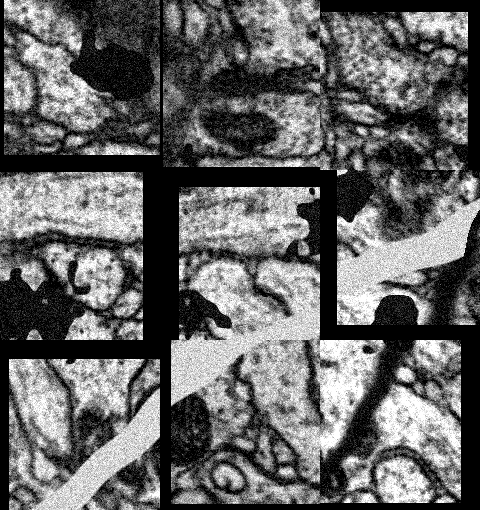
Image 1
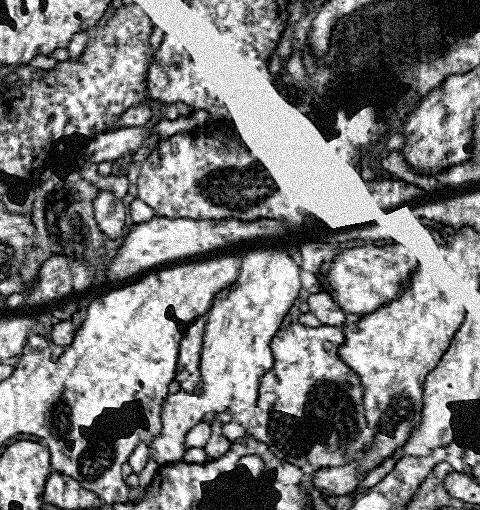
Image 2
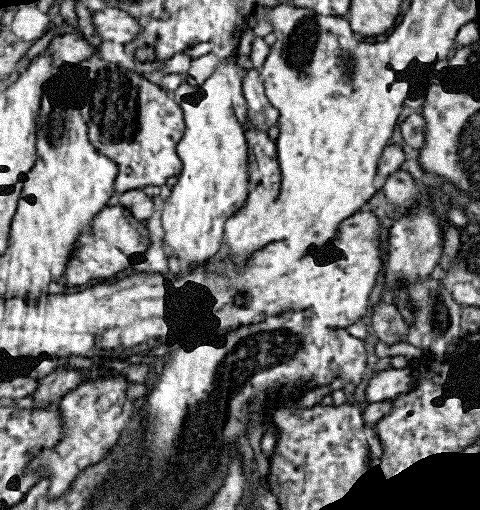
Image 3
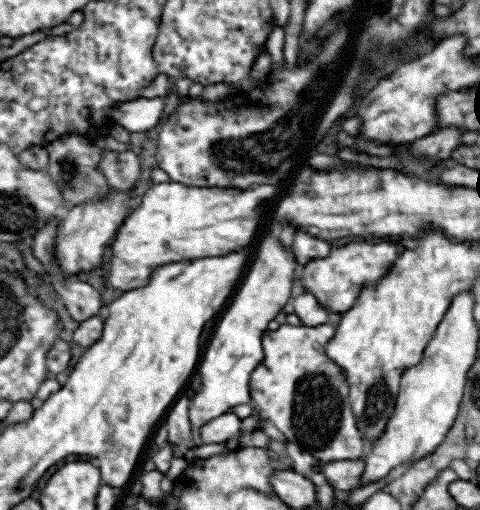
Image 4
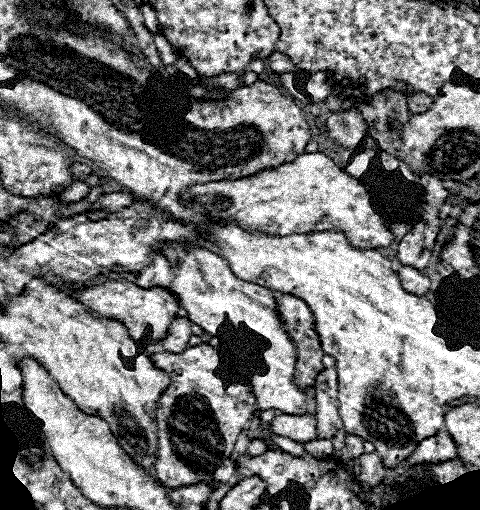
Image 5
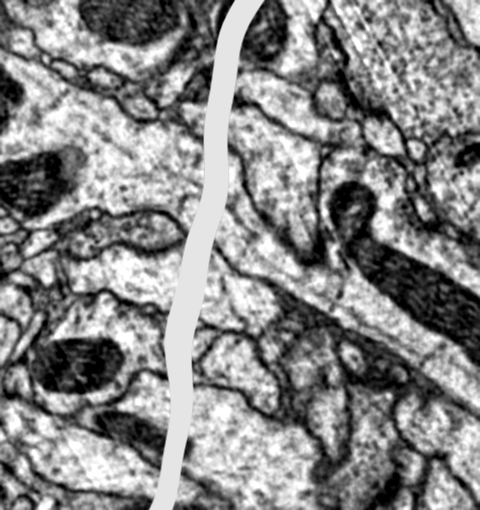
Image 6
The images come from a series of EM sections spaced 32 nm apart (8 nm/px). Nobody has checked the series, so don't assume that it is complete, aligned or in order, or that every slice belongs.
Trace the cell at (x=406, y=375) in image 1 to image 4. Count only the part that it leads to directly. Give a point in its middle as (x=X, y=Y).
(x=48, y=387)

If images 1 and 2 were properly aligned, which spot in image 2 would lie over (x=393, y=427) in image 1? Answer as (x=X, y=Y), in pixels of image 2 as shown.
(x=24, y=414)

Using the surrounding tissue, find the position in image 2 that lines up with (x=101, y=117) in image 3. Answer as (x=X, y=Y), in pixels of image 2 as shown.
(x=346, y=410)

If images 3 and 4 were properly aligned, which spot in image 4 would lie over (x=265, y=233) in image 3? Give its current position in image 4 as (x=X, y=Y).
(x=226, y=267)

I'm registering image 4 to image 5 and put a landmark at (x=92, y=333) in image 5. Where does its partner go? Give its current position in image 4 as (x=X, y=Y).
(x=390, y=287)

